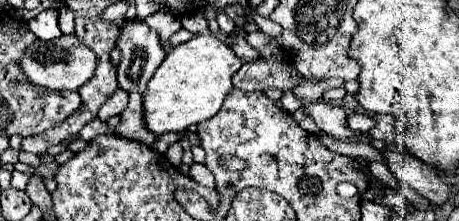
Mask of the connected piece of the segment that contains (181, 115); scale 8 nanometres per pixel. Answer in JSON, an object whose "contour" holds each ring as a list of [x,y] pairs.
{"contour":[[[209,31],[177,45],[167,53],[143,93],[145,127],[153,135],[163,135],[169,131],[185,131],[191,125],[207,121],[221,109],[223,99],[233,89],[231,77],[241,65],[243,63],[233,53],[233,49]]]}

